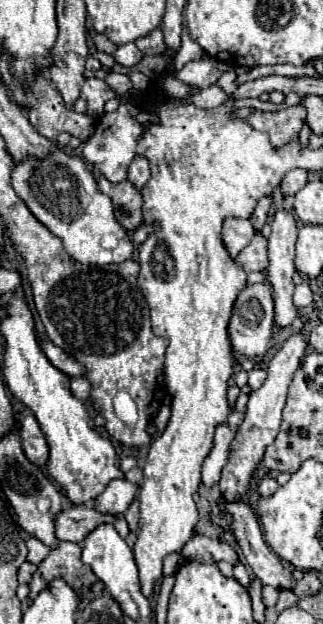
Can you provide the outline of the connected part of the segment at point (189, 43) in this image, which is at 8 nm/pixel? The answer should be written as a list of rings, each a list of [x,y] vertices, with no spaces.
[[[184,27],[184,31],[182,31],[182,45],[180,45],[178,53],[176,53],[174,71],[182,69],[182,67],[184,67],[188,61],[192,61],[192,59],[200,59],[200,55],[202,55],[202,47],[190,39],[190,35],[188,35],[188,31],[186,31],[186,27]]]

